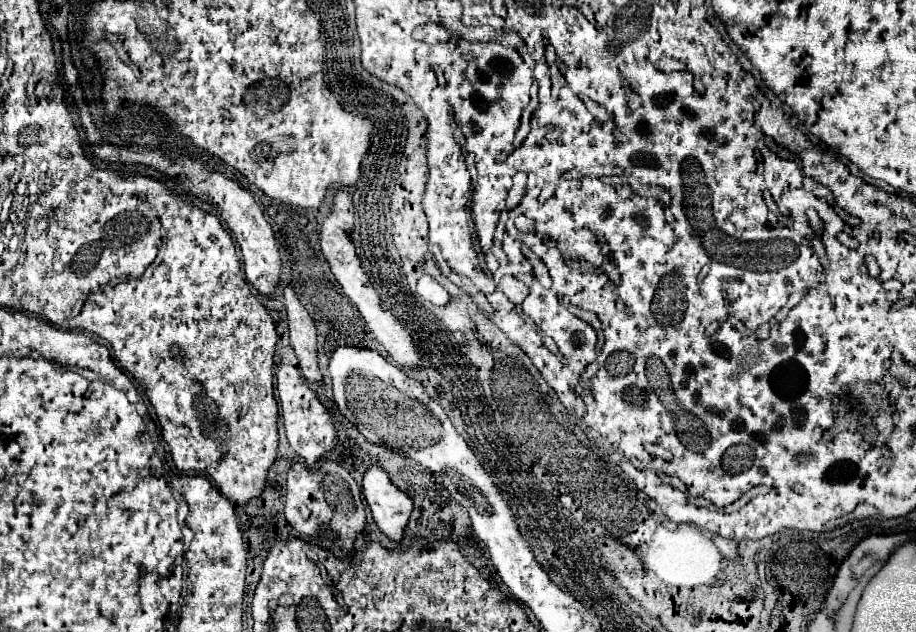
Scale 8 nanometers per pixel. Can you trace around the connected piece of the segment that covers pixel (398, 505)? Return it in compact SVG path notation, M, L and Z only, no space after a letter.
M370 464L362 480L364 496L378 528L392 540L400 540L412 512L412 500L392 484L380 464Z

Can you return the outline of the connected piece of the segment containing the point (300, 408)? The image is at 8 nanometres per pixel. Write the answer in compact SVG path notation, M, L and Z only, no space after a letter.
M280 364L276 372L276 380L278 380L278 398L280 398L280 408L282 408L282 424L284 424L288 442L296 450L296 454L300 454L306 460L306 464L312 466L320 456L330 452L336 440L336 430L332 424L330 412L318 402L314 392L306 386L296 366Z

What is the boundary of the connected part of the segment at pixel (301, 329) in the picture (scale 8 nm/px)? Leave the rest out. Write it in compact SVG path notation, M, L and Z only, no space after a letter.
M284 286L284 306L288 312L288 328L290 328L290 344L298 358L298 368L308 382L322 380L316 362L316 328L300 300L296 298L290 286Z

